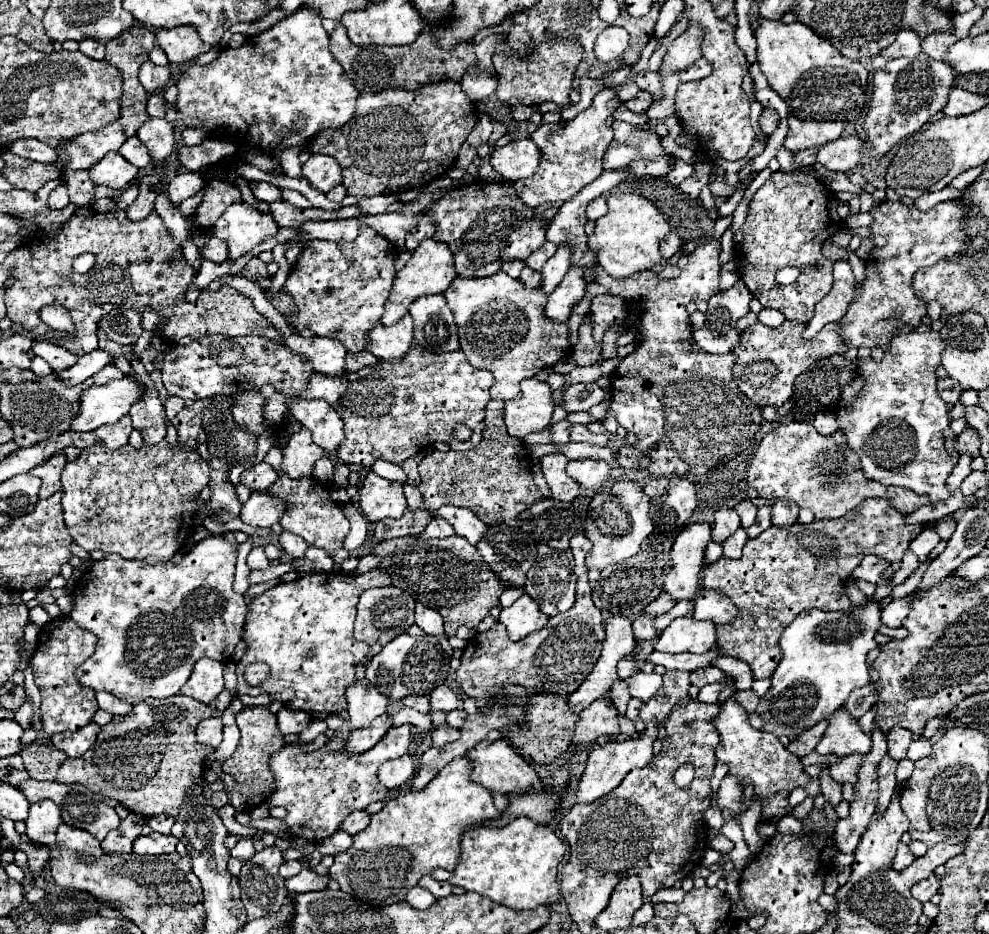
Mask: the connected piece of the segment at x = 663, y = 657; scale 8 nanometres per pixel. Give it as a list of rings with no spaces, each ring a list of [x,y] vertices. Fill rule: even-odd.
[[[658,650],[652,652],[652,656],[648,658],[648,662],[652,664],[662,664],[668,670],[696,670],[696,668],[704,668],[710,664],[710,660],[718,656],[716,650],[710,650],[706,654],[662,654]]]

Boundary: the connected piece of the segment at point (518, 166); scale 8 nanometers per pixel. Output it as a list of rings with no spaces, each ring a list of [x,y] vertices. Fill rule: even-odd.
[[[522,138],[502,148],[496,148],[490,158],[490,164],[504,178],[516,182],[520,178],[532,176],[538,170],[538,162],[542,160],[540,154],[540,148],[530,138]]]

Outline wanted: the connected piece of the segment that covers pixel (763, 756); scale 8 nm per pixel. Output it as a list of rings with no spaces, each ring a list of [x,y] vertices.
[[[730,698],[728,702],[722,704],[720,714],[716,716],[714,724],[720,732],[720,744],[716,748],[716,760],[728,766],[728,774],[736,776],[738,782],[742,784],[742,788],[744,788],[746,780],[750,780],[752,788],[754,788],[750,800],[746,800],[744,796],[740,798],[738,804],[740,804],[742,812],[750,810],[754,800],[764,804],[764,800],[768,800],[772,794],[790,792],[794,788],[804,788],[810,798],[816,798],[820,794],[820,780],[816,776],[808,776],[804,772],[802,760],[798,756],[790,754],[774,734],[766,734],[766,732],[752,728],[748,722],[748,712],[742,706],[738,706],[734,702],[734,698]]]

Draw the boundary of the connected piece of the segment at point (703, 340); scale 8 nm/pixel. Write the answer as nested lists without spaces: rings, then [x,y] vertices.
[[[706,327],[693,331],[694,340],[702,350],[716,352],[716,354],[728,354],[734,350],[734,346],[740,346],[742,332],[736,329],[729,330],[726,336],[717,332],[710,332]]]

